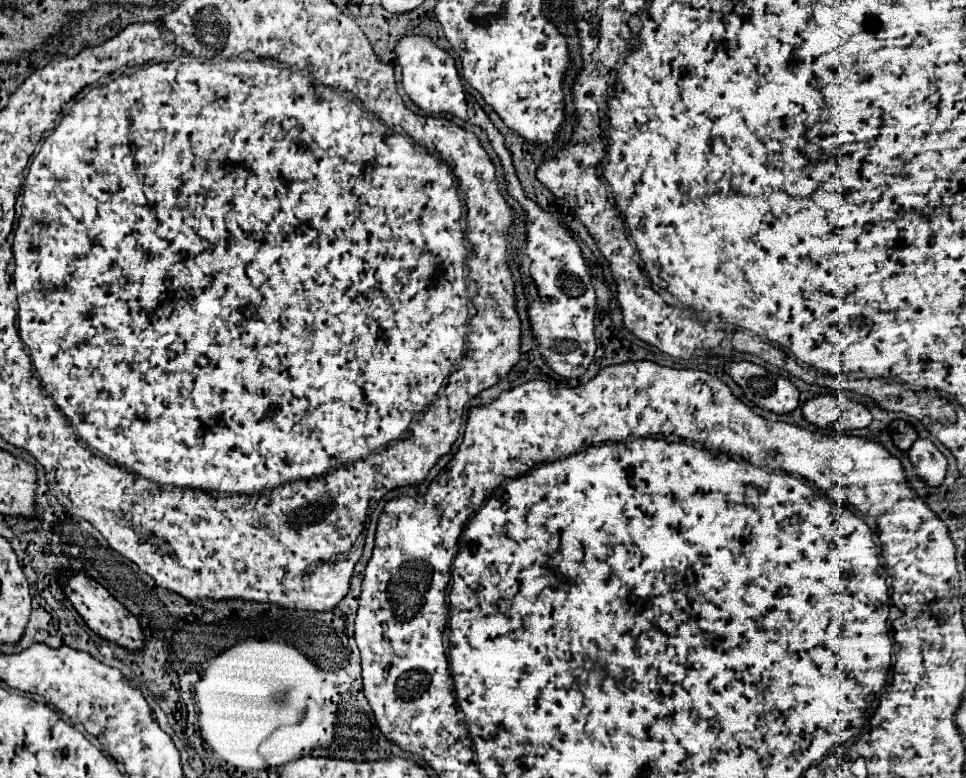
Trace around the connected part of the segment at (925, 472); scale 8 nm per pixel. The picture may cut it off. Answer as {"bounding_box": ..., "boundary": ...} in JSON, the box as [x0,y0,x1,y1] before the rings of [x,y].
{"bounding_box":[908,439,948,485],"boundary":[[[916,439],[908,451],[908,457],[916,467],[916,473],[928,485],[940,485],[944,481],[948,461],[930,439]]]}

